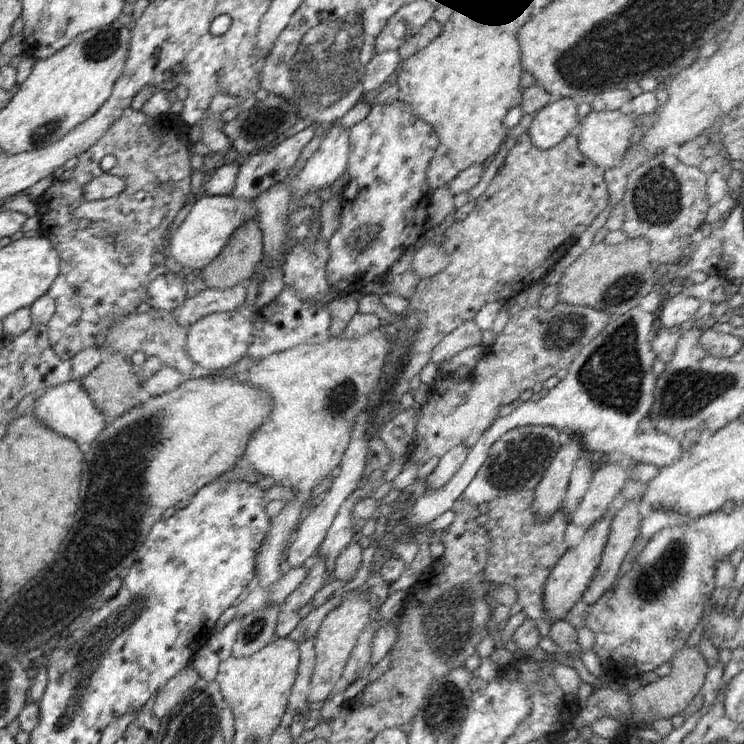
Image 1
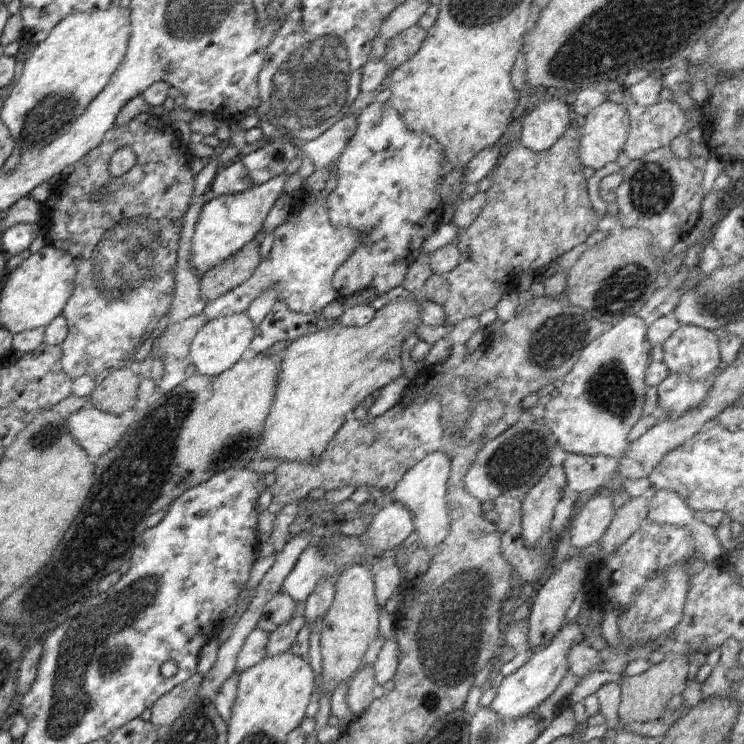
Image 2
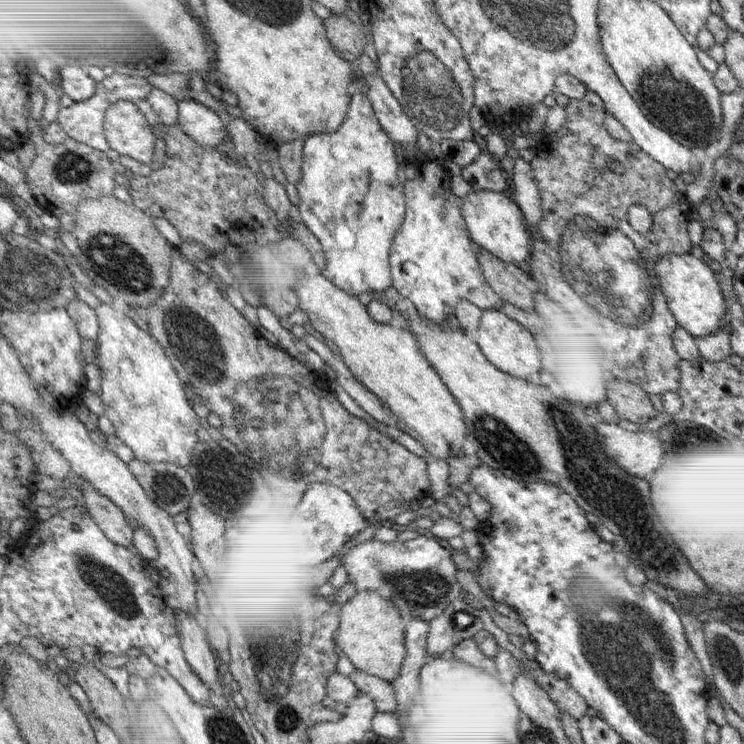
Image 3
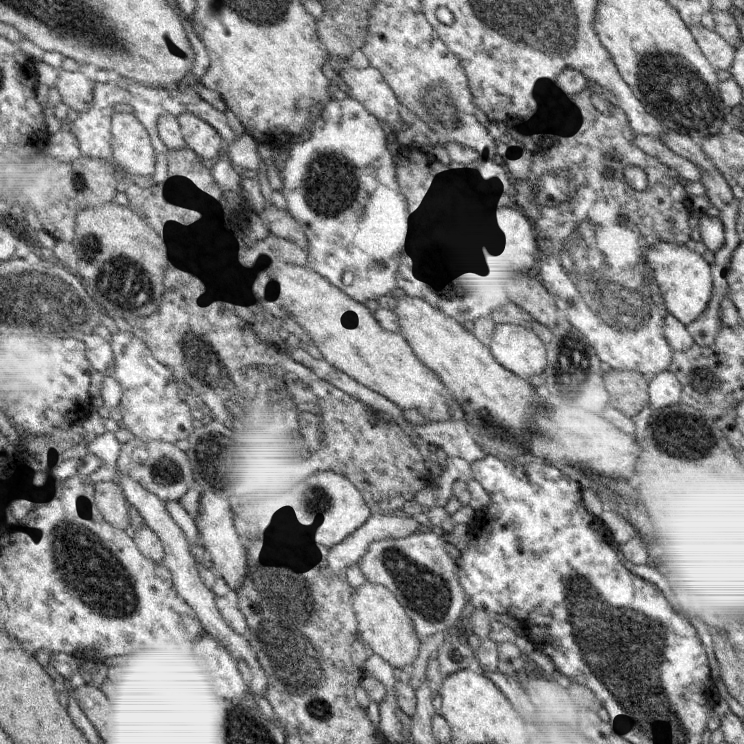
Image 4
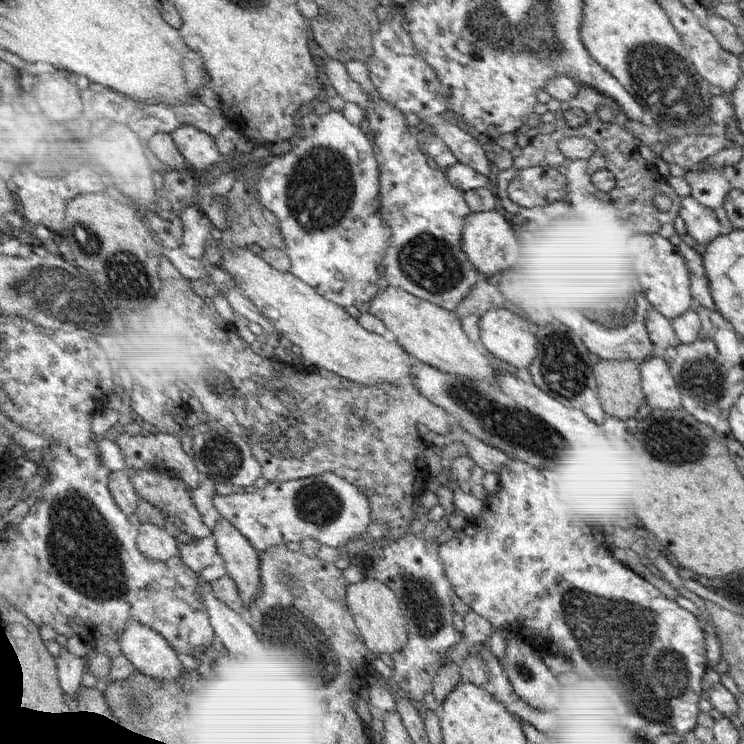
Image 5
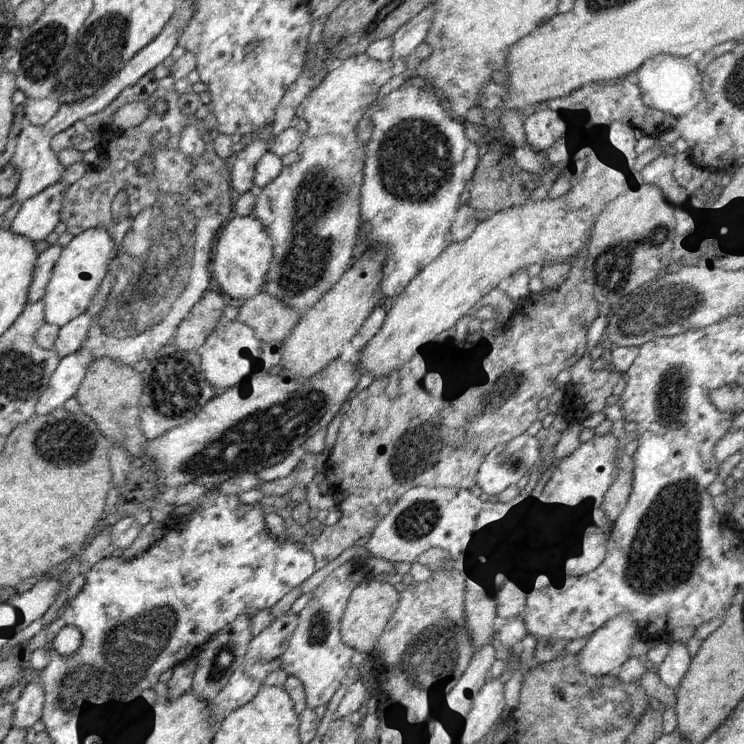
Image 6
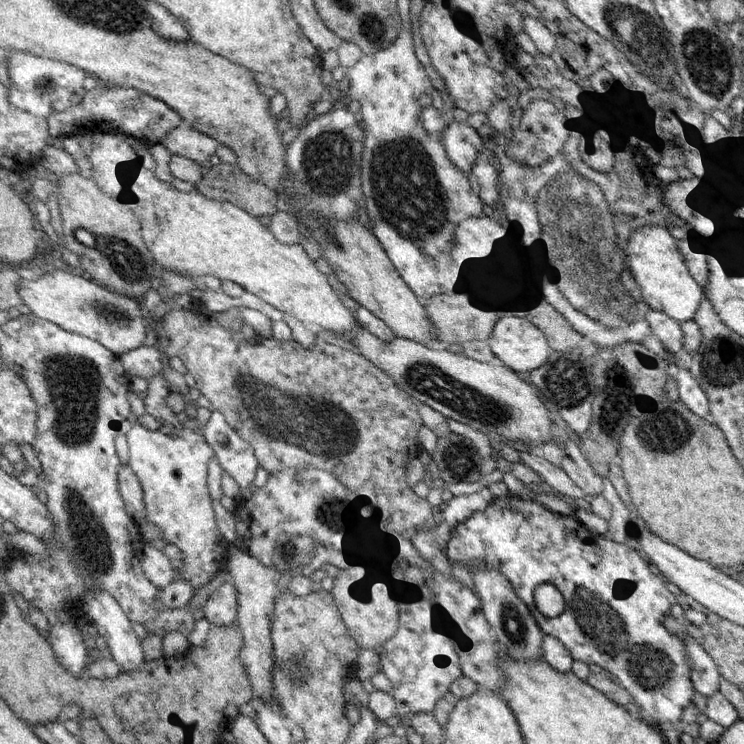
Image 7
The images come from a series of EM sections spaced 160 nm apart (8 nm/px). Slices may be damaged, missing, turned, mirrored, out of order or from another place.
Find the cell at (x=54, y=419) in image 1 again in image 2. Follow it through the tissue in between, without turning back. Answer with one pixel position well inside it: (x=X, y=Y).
(x=97, y=432)

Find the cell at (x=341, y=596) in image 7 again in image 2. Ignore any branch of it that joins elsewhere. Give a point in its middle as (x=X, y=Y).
(x=354, y=621)

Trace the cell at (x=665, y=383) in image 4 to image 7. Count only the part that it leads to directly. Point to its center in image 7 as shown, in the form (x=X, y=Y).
(x=689, y=395)

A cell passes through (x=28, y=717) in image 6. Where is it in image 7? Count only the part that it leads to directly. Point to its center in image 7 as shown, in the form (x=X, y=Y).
(x=704, y=680)

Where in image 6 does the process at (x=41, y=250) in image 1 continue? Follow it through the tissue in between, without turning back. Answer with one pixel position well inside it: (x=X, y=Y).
(x=84, y=263)

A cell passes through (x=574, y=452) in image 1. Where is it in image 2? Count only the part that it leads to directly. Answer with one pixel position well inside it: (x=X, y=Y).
(x=538, y=506)

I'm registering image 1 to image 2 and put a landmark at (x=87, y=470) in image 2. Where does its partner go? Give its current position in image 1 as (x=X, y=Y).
(x=82, y=464)

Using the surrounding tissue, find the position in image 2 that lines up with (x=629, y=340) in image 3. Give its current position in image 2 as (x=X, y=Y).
(x=114, y=331)

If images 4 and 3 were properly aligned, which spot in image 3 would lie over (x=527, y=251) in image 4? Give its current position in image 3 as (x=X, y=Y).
(x=510, y=244)

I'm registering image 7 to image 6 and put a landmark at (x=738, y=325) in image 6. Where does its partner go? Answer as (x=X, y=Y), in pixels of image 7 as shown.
(x=15, y=328)

